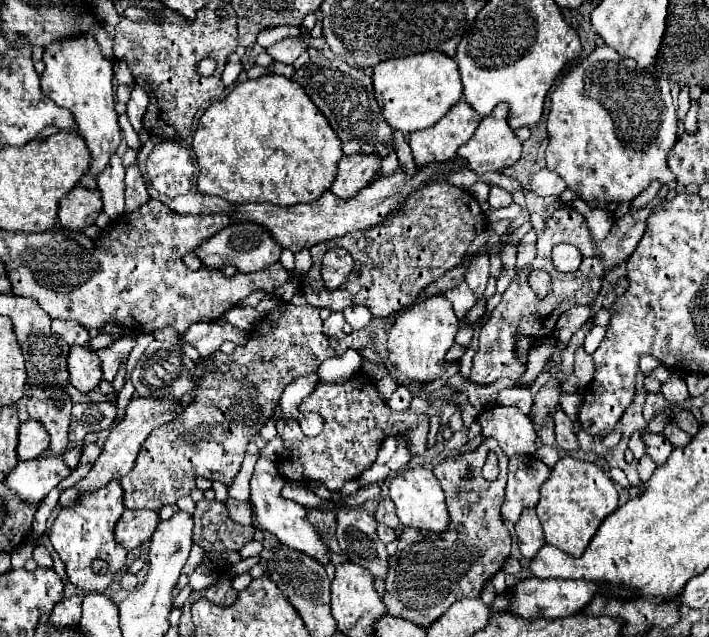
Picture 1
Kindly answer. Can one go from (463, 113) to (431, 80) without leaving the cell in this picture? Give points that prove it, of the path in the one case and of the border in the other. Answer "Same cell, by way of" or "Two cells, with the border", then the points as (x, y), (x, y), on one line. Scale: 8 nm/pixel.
Two cells, with the border (406, 137), (410, 136), (413, 132), (432, 128), (462, 99)

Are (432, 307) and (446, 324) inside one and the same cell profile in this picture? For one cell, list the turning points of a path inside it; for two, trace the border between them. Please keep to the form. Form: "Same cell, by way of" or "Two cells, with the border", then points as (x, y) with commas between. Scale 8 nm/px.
Same cell, by way of (446, 323)

